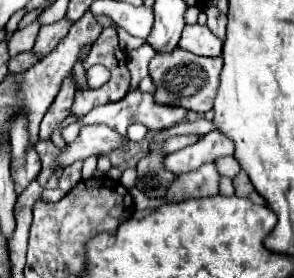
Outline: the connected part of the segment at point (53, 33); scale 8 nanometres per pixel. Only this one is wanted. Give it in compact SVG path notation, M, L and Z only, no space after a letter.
M66 18L50 24L50 26L42 26L40 32L38 32L38 38L36 38L36 44L32 48L34 56L38 60L42 60L46 54L50 54L50 50L56 46L56 42L60 42L60 38L64 38L64 34L68 34L70 30L70 22Z

